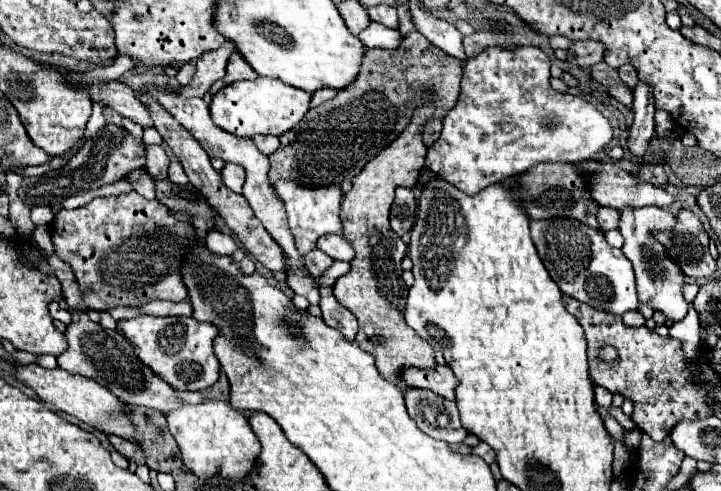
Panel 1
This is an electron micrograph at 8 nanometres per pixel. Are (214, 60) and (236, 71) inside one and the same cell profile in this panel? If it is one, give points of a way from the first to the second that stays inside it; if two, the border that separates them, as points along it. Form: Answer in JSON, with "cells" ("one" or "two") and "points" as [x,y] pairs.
{"cells":"two","points":[[209,91],[215,82],[224,78],[228,59],[237,50]]}

